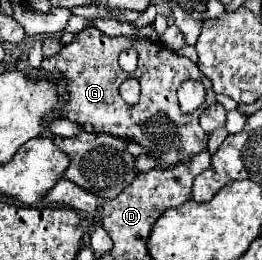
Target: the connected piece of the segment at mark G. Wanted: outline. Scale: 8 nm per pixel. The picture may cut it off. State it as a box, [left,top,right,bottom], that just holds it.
[39,28,215,168]

